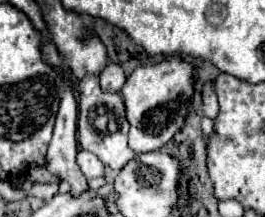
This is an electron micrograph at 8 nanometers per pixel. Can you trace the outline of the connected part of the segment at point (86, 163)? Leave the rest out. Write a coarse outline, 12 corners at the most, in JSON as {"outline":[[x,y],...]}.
{"outline":[[79,151],[77,165],[87,179],[103,177],[105,165],[89,151]]}

